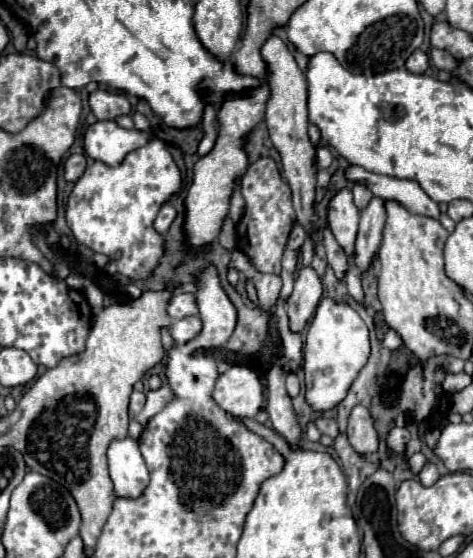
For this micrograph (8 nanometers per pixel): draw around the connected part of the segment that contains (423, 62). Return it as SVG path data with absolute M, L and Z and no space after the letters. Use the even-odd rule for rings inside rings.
M423 50L413 52L413 56L409 56L407 60L407 70L413 74L423 74L429 68L429 56Z

